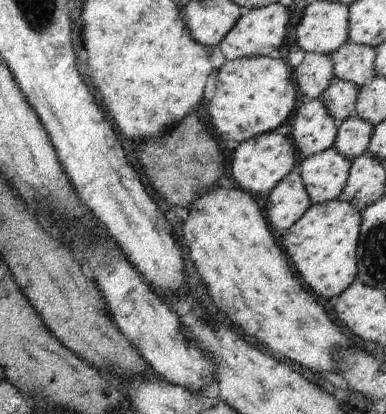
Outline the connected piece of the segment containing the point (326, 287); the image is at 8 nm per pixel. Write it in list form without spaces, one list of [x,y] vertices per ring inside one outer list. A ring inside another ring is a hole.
[[[344,198],[313,204],[288,230],[282,242],[286,256],[306,288],[314,294],[332,298],[357,278],[357,244],[361,211]]]

